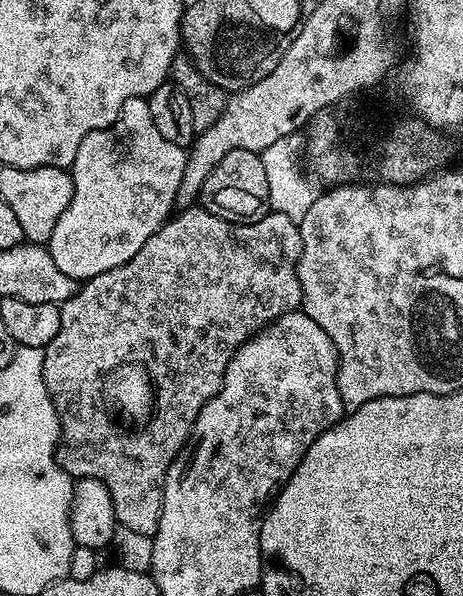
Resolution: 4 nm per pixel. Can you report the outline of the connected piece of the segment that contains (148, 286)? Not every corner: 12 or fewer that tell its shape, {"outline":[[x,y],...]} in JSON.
{"outline":[[274,211],[176,212],[64,301],[59,464],[154,537],[242,345],[302,306]]}

